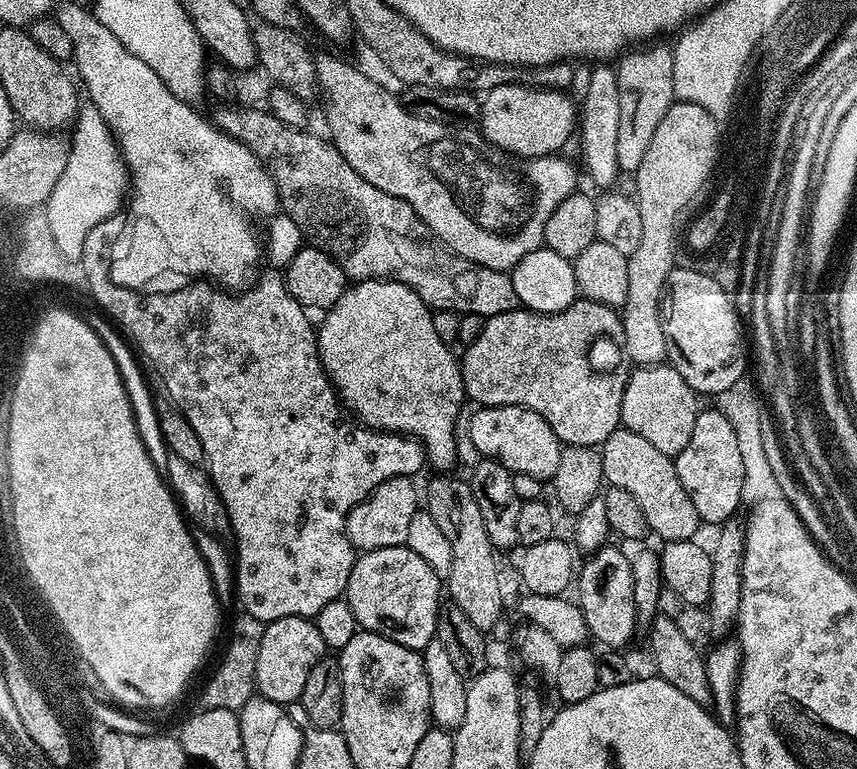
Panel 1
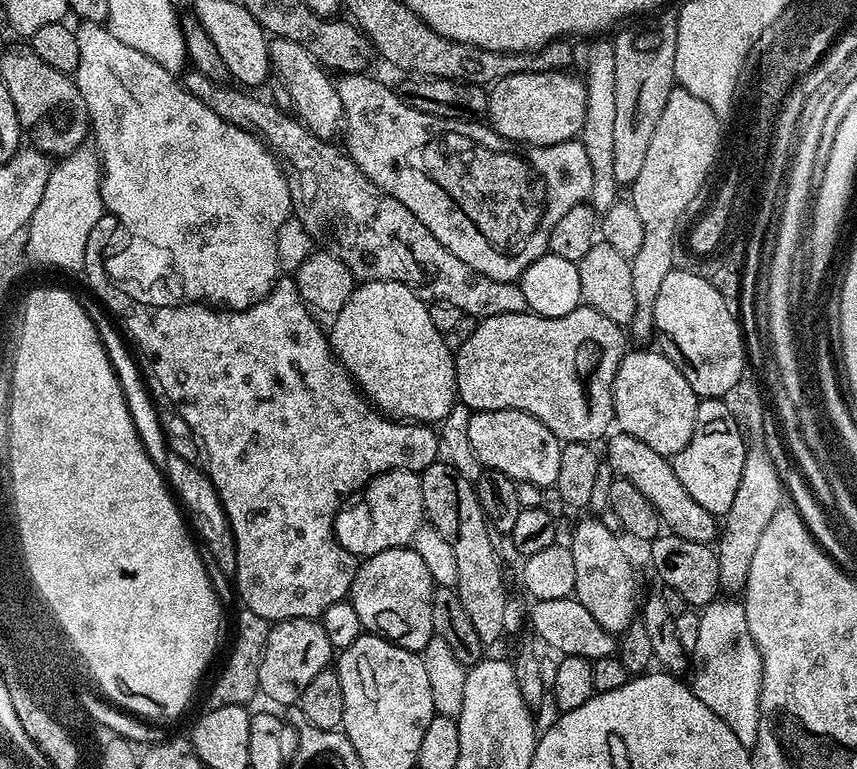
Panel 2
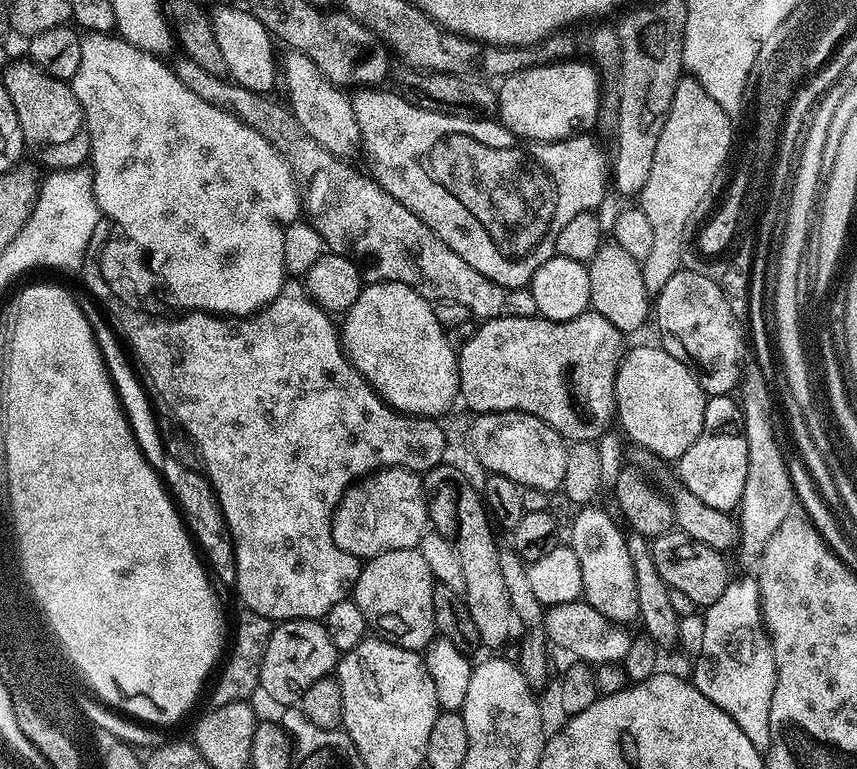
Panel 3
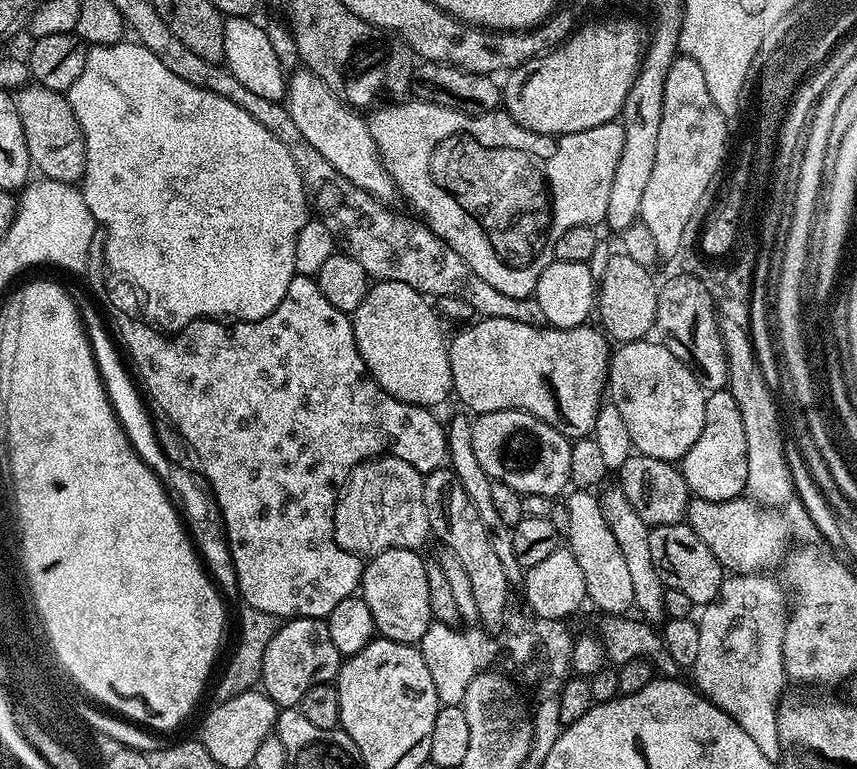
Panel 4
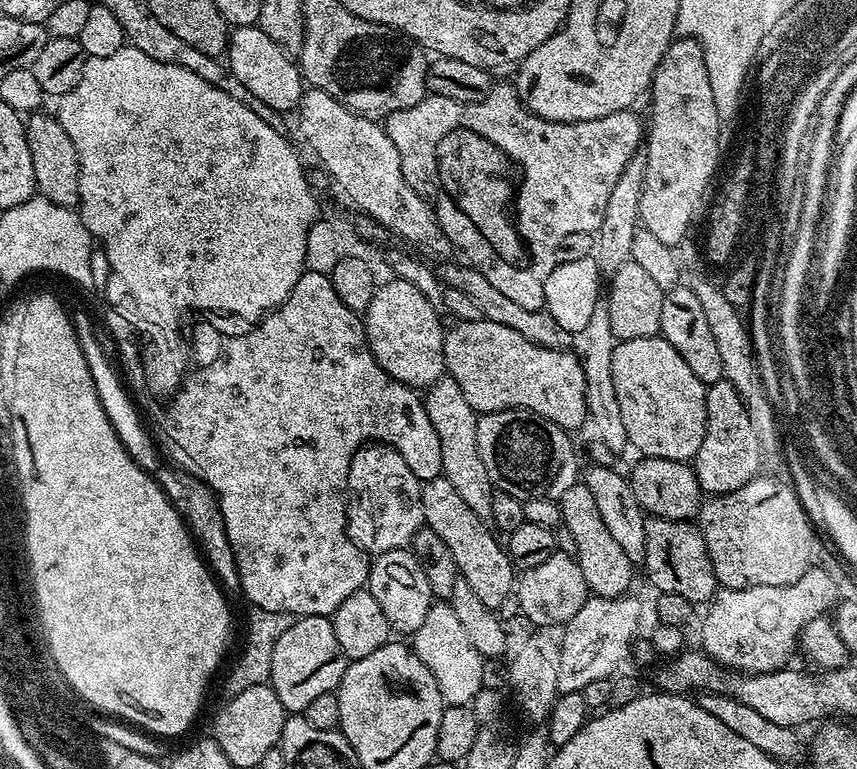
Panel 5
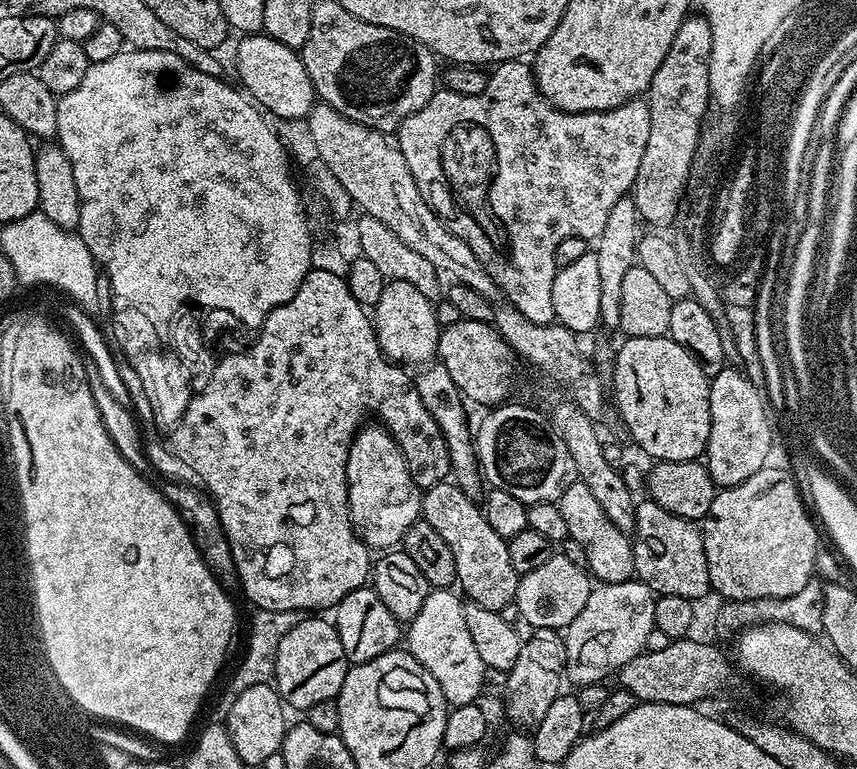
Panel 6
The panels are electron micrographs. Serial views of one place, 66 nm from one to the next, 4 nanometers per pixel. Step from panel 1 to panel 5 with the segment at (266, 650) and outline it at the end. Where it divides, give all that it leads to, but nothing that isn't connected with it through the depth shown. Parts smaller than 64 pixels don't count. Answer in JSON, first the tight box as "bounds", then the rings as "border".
{"bounds":[268,616,349,714],"border":[[[301,616],[293,619],[290,630],[274,642],[274,654],[270,654],[270,674],[268,679],[274,694],[278,694],[278,702],[282,702],[285,713],[302,714],[314,698],[321,694],[336,692],[342,682],[342,674],[347,670],[349,660],[342,654],[342,646],[338,646],[338,638],[334,638],[334,626],[327,616]]]}

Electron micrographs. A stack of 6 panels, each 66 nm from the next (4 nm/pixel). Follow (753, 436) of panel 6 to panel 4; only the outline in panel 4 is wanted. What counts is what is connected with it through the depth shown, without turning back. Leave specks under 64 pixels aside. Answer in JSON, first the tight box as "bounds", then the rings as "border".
{"bounds":[678,390,747,502],"border":[[[712,390],[706,396],[702,434],[678,464],[689,493],[697,500],[726,502],[743,497],[747,486],[745,427],[738,404],[727,390]]]}

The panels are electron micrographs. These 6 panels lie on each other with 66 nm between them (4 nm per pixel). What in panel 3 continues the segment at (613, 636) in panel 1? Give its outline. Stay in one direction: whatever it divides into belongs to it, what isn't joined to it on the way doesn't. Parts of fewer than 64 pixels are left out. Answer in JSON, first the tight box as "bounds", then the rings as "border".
{"bounds":[570,506,639,625],"border":[[[580,506],[575,509],[571,518],[570,546],[574,554],[578,554],[578,563],[582,565],[582,586],[584,587],[583,599],[590,607],[598,610],[598,613],[620,625],[631,625],[631,620],[635,621],[639,617],[638,610],[638,588],[634,578],[634,564],[630,562],[630,552],[628,550],[628,540],[625,531],[612,521],[612,516],[608,512],[603,512],[597,506]]]}

